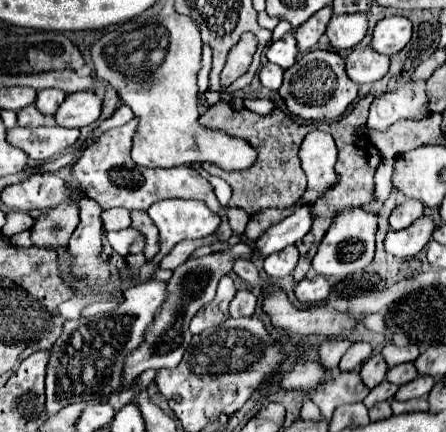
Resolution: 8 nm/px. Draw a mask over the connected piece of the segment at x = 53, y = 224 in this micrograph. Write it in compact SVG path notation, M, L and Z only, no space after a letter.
M57 205L55 209L49 209L35 221L31 229L33 245L37 247L53 245L53 249L63 247L67 245L77 223L79 223L79 209L75 205Z

